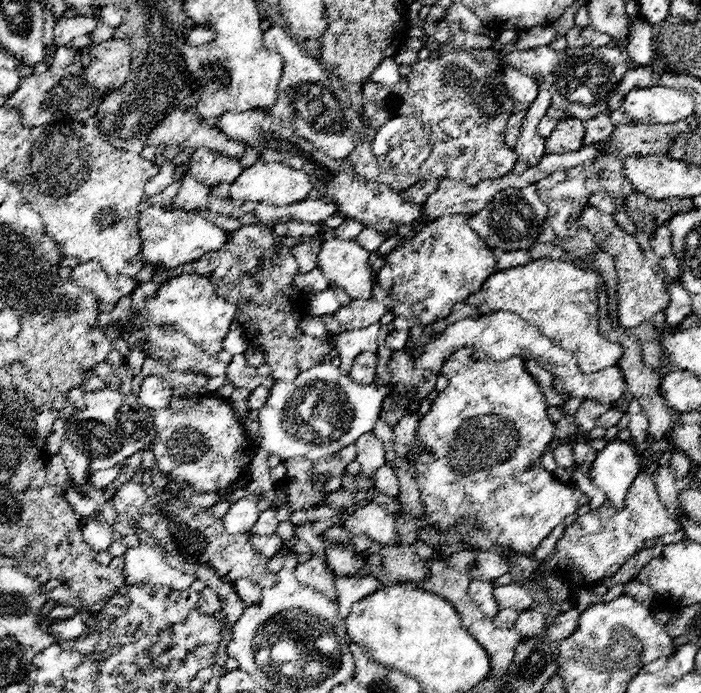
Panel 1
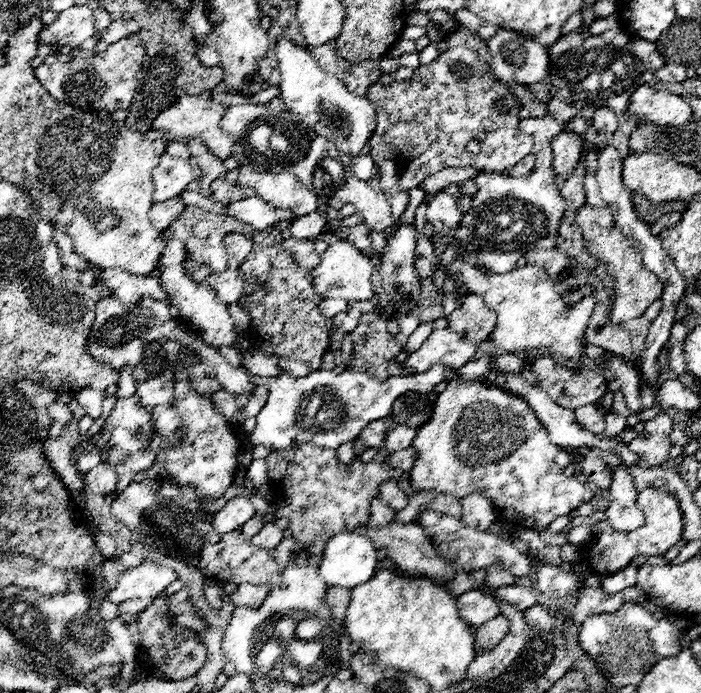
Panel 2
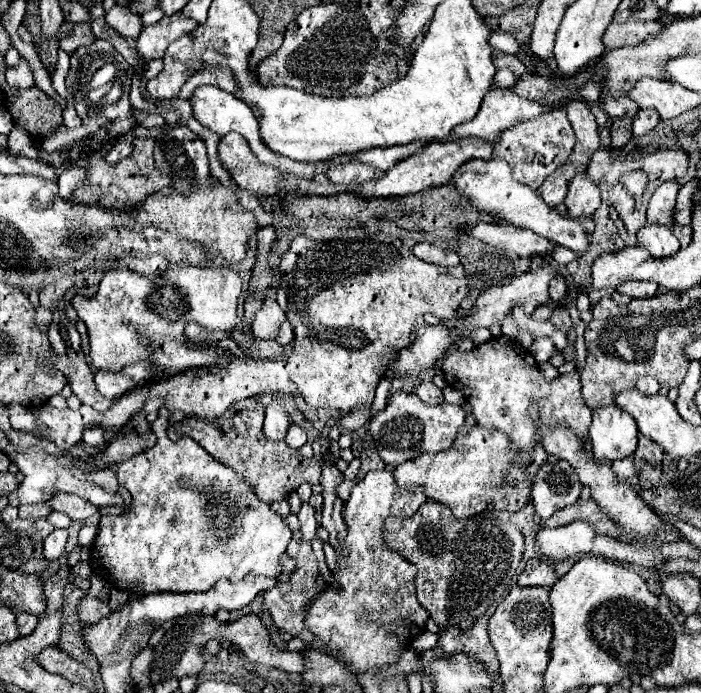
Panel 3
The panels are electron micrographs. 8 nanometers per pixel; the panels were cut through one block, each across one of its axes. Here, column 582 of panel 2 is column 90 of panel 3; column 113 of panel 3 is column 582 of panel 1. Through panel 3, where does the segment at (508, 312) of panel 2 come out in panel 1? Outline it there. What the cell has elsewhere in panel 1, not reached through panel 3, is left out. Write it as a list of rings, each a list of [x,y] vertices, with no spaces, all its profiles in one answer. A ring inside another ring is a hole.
[[[548,258],[532,260],[524,266],[500,270],[492,274],[478,294],[470,296],[470,302],[482,314],[494,314],[498,310],[516,312],[524,320],[536,324],[544,336],[556,340],[560,346],[576,354],[576,362],[584,374],[598,372],[608,366],[616,366],[622,346],[604,340],[598,334],[598,298],[596,298],[598,274],[584,272],[572,262],[552,262]]]

